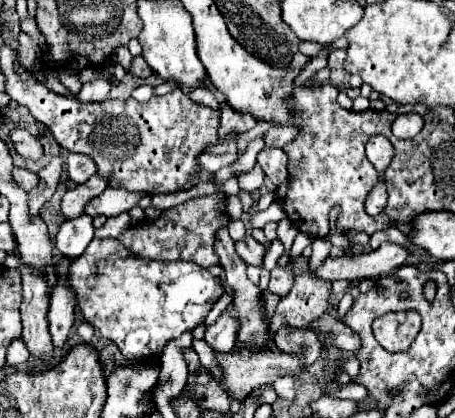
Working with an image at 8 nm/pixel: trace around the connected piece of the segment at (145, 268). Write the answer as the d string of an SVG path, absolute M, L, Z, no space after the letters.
M94 238L68 272L84 320L114 342L124 358L136 360L162 354L162 348L182 332L204 322L224 288L216 276L194 262L144 260L126 250L116 238Z

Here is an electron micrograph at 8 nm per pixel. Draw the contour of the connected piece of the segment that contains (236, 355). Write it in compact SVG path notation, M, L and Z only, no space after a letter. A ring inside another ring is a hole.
M278 348L260 350L260 352L250 352L250 350L216 352L216 366L222 370L220 386L234 400L244 400L256 386L274 384L274 380L280 376L298 376L304 370L302 360L298 360L298 356L284 356L284 352L278 352Z

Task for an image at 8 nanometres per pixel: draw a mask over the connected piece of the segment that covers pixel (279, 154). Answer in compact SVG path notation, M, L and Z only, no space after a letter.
M264 148L258 154L258 164L262 166L264 174L272 180L276 188L280 188L288 178L288 160L282 148Z

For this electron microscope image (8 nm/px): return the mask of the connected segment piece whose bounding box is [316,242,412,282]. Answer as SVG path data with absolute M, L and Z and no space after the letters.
M382 244L378 250L360 256L342 256L336 260L326 260L316 274L324 280L362 280L362 278L380 278L388 276L394 270L402 268L412 258L412 252L400 244Z

